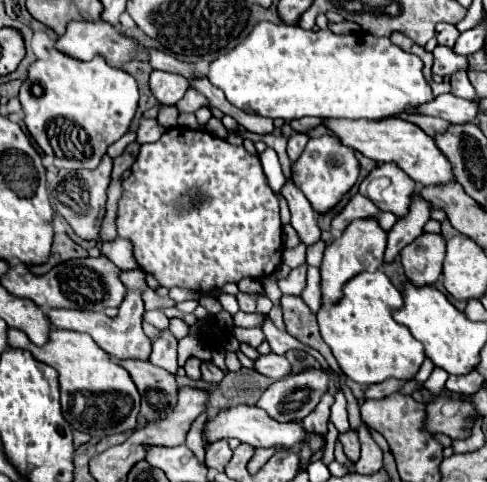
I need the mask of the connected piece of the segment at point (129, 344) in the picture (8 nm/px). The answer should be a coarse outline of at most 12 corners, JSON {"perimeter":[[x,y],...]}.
{"perimeter":[[140,268],[122,270],[126,296],[114,318],[46,310],[54,328],[90,334],[116,360],[148,360]]}

